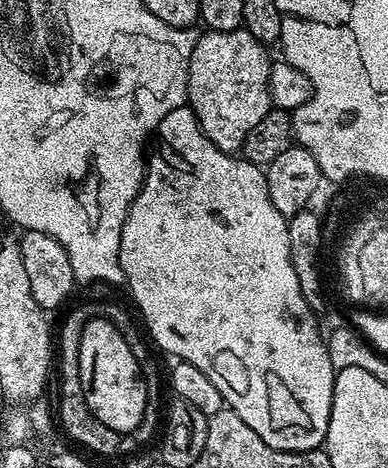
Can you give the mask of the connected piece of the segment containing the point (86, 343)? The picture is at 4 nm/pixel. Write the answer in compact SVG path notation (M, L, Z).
M95 317L84 325L80 337L80 381L84 401L88 401L88 409L92 409L96 421L108 425L108 429L116 429L123 437L141 428L147 380L120 330L107 318Z

